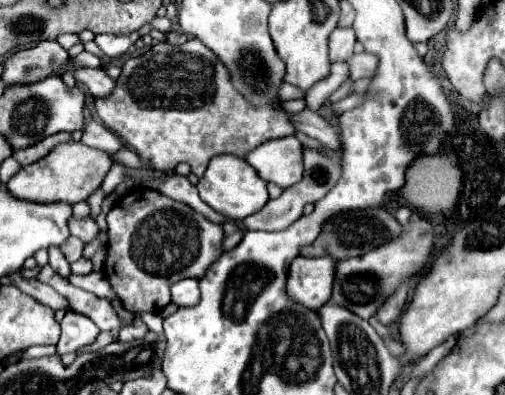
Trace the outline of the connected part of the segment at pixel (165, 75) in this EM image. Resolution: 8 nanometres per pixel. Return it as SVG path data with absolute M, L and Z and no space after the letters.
M190 39L182 45L158 43L148 53L128 59L122 67L122 75L116 79L116 85L108 97L96 97L96 113L108 129L120 135L130 147L136 149L142 161L148 161L158 171L174 171L178 163L188 163L194 175L202 177L210 159L216 155L236 155L246 157L246 151L254 149L268 139L292 135L290 121L280 111L276 103L270 103L260 109L252 109L240 93L230 83L228 69L220 65L220 59L200 41Z

